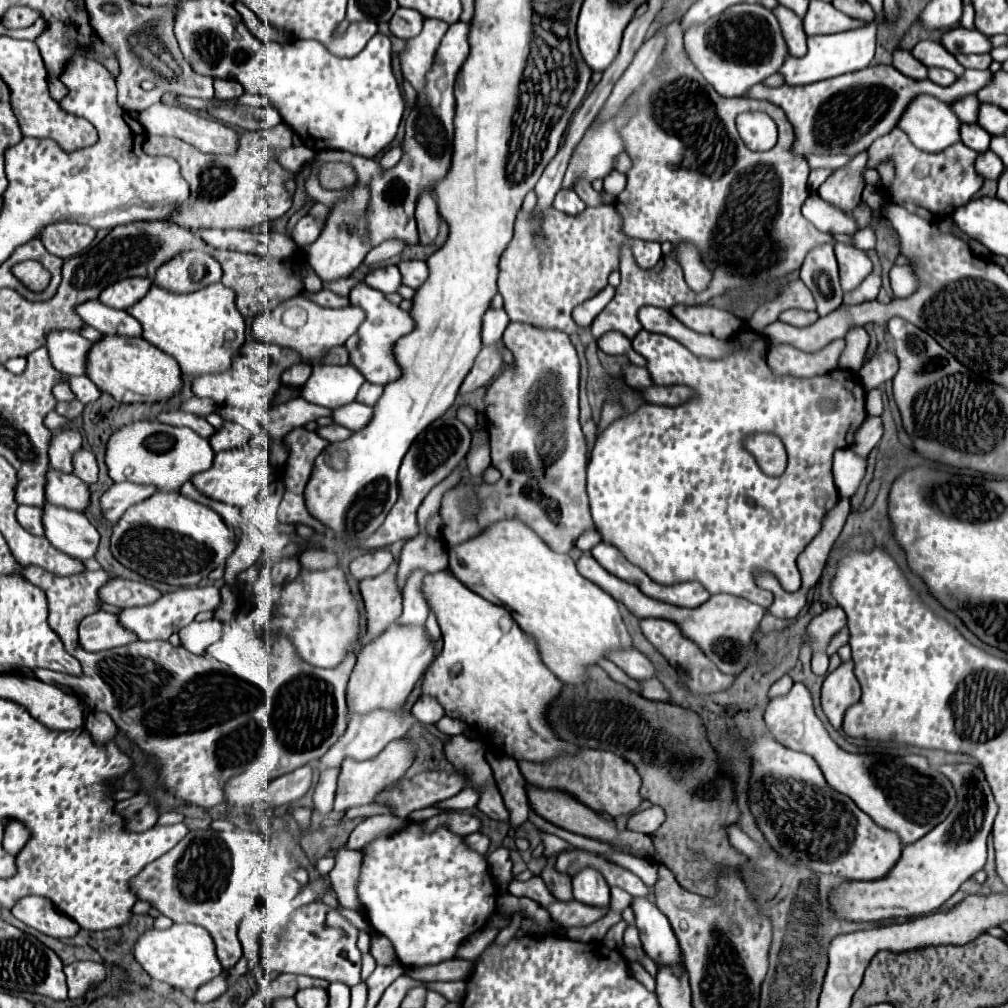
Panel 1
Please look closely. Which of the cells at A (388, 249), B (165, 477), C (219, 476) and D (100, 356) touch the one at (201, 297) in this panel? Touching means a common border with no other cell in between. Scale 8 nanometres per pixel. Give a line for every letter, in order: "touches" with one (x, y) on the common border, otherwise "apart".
A: apart
B: apart
C: apart
D: touches (164, 352)

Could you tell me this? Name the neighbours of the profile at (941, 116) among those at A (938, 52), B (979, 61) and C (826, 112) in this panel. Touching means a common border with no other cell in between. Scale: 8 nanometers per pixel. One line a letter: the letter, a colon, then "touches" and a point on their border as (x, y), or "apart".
A: apart
B: apart
C: touches (918, 95)

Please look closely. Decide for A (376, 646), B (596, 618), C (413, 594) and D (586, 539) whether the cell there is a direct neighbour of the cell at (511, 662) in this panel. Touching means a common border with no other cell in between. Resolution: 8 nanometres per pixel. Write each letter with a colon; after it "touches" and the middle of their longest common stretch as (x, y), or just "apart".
A: touches (429, 666)
B: touches (515, 623)
C: touches (423, 594)
D: apart

